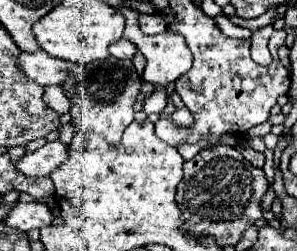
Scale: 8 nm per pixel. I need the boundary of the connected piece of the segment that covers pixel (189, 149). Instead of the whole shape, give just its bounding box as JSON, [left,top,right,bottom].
[177,142,213,160]

